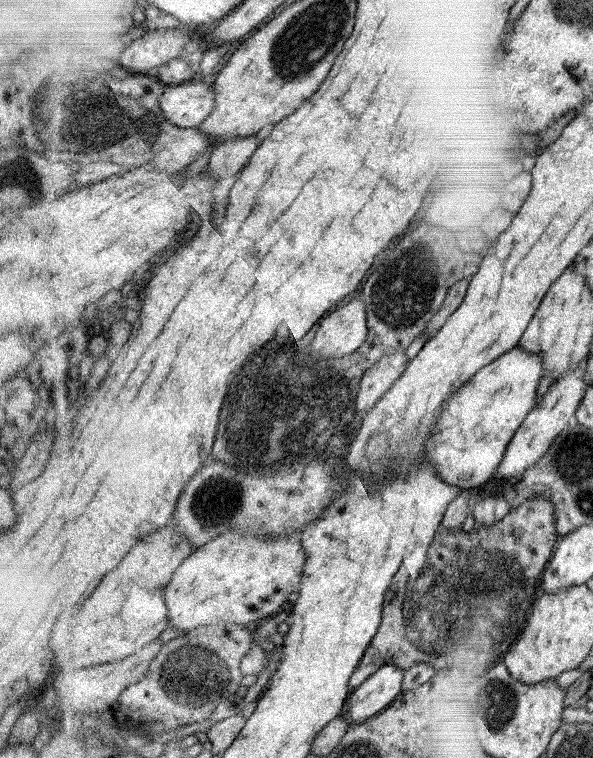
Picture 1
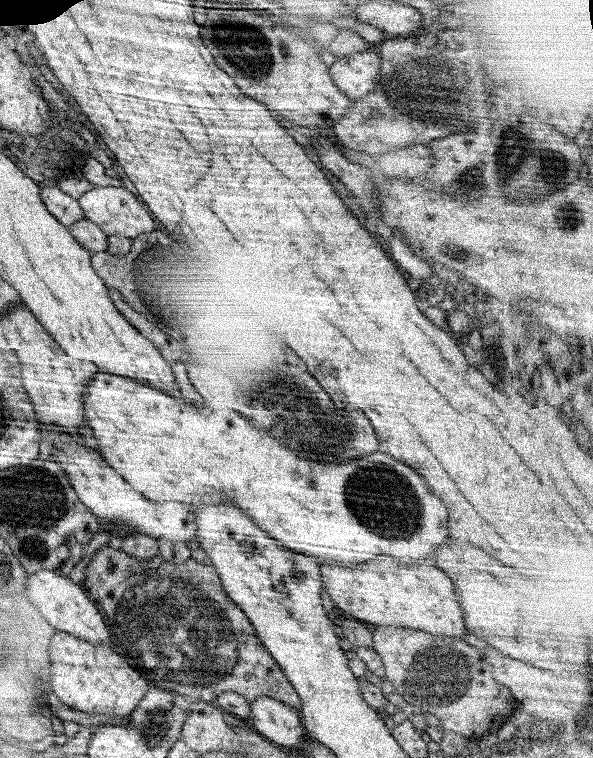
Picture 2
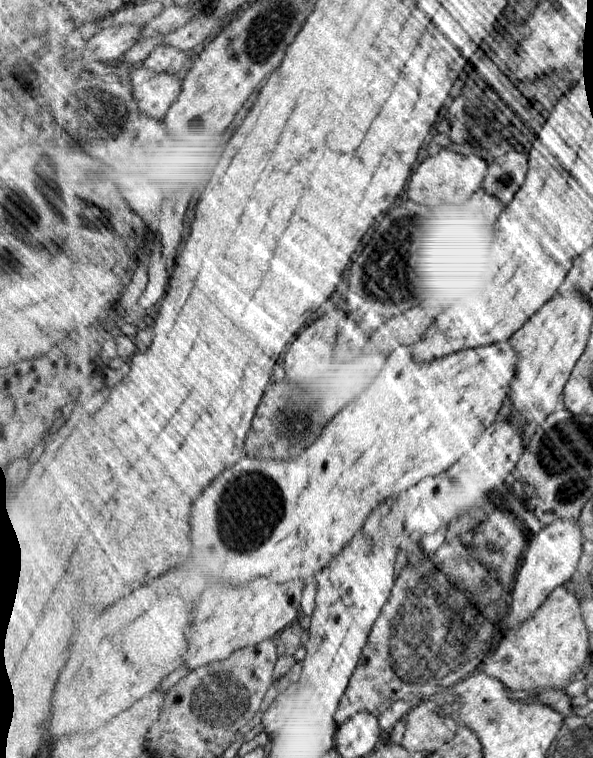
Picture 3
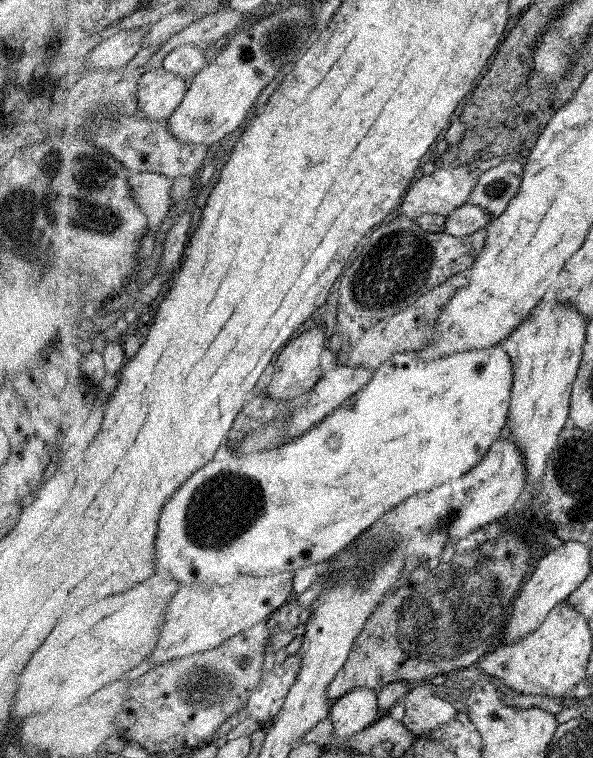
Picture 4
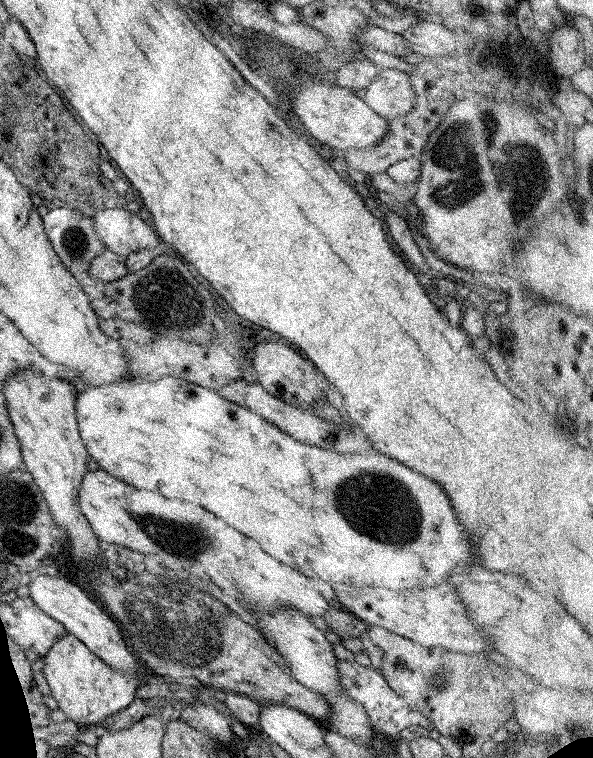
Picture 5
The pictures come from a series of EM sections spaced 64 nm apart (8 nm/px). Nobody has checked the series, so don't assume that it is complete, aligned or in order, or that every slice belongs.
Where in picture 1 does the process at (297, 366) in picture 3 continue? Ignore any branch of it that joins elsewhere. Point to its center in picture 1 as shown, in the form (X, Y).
(340, 334)

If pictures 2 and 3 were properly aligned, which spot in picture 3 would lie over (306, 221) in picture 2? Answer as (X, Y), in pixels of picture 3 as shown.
(230, 235)

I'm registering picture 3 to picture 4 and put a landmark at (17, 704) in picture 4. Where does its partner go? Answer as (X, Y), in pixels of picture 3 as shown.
(45, 731)

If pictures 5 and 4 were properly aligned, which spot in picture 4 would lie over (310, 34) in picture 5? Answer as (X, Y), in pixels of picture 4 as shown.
(224, 17)

